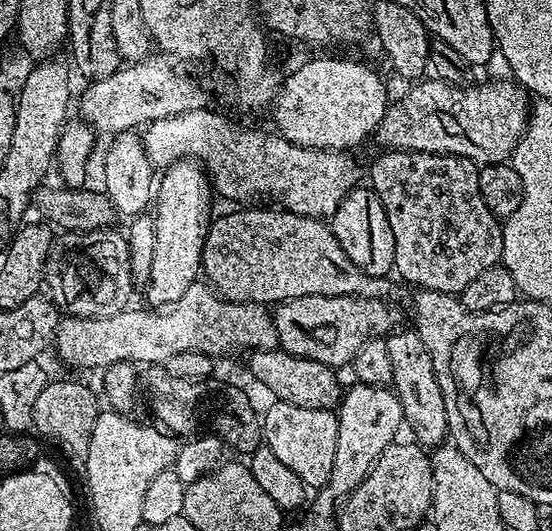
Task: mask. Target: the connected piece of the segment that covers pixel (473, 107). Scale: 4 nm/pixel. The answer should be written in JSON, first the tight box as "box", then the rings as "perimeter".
{"box":[380,77,532,166],"perimeter":[[[437,77],[415,82],[401,101],[393,100],[384,113],[380,136],[385,146],[414,153],[464,157],[477,166],[506,163],[528,129],[532,101],[528,91],[513,80],[485,82],[452,86]]]}

